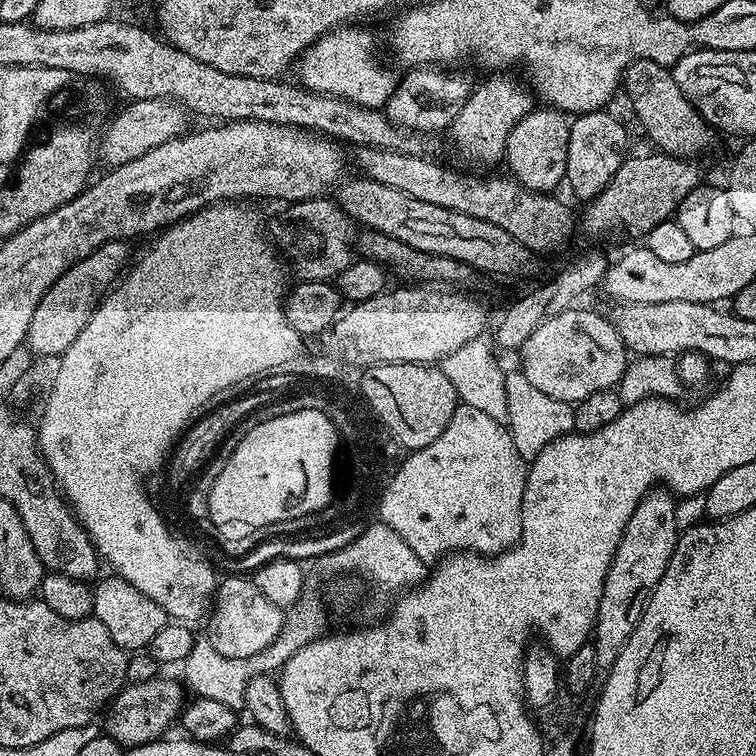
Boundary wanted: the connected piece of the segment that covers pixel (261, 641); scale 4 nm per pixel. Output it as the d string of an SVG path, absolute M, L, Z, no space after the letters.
M247 575L228 576L219 581L207 620L206 639L219 654L226 658L247 658L258 654L258 650L266 650L266 646L278 638L286 623L286 612L261 594Z

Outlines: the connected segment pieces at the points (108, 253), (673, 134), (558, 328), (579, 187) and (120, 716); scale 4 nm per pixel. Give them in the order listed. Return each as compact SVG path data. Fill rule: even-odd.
M121 239L111 240L98 246L98 250L94 250L94 254L90 254L86 258L82 258L82 262L70 266L70 270L66 270L62 274L62 278L58 278L58 282L54 282L54 286L50 286L50 290L46 290L42 302L38 302L38 310L34 310L34 318L30 318L26 337L27 347L37 357L59 358L64 355L70 342L74 342L74 338L78 338L78 334L86 326L86 322L90 322L92 311L102 303L104 297L108 295L110 289L121 279L122 273L129 267L128 247L129 245Z
M638 59L624 72L622 90L626 92L641 126L655 143L653 145L664 155L695 159L711 146L715 131L682 94L671 69L652 59Z
M573 306L562 314L554 314L546 318L538 326L538 330L534 330L530 338L526 338L524 347L518 352L519 367L526 374L526 378L530 378L531 384L537 390L542 390L542 394L550 394L550 398L558 398L570 405L575 405L577 401L589 398L590 394L598 391L615 389L630 361L630 353L624 347L624 340L612 325L611 319L605 315L599 316L596 312L587 312L580 307Z
M608 110L582 112L570 124L564 178L566 188L569 188L581 202L593 200L598 193L606 190L606 186L620 169L622 157L625 155L624 147L628 144L628 132L610 113Z
M157 678L141 684L128 684L121 688L106 712L106 717L108 716L106 735L114 738L125 749L136 748L140 744L149 744L152 740L161 739L167 733L164 731L171 724L177 723L186 703L185 689L180 684L179 686L172 680Z

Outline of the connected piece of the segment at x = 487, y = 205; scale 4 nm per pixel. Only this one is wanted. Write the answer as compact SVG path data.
M369 144L359 145L355 152L356 164L367 179L382 182L382 186L394 186L394 190L402 190L402 194L431 202L433 206L446 206L446 210L458 210L458 214L470 214L470 218L494 222L494 226L518 238L518 242L531 252L552 252L572 236L572 212L562 201L555 200L555 195L529 192L511 178L482 180L478 176L463 176L452 168L443 168L428 160L427 155L411 156L393 148L371 148Z

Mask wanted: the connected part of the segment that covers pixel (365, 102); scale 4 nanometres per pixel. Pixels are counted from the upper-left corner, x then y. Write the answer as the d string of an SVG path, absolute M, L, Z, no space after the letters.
M341 26L333 32L328 32L321 40L316 40L309 46L299 58L298 69L300 68L299 83L310 92L337 96L343 100L354 102L358 106L367 108L383 109L388 100L392 97L394 78L376 61L376 52L372 49L372 36L364 26Z

